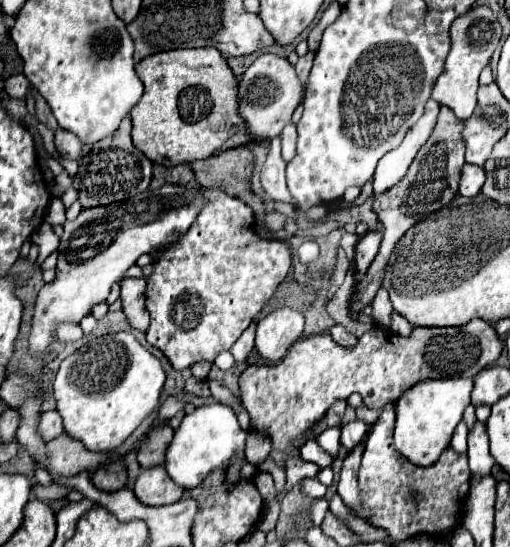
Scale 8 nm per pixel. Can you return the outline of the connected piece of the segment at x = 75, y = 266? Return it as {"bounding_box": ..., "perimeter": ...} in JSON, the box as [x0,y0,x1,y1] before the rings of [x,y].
{"bounding_box":[28,184,206,356],"perimeter":[[[164,184],[122,202],[82,210],[76,220],[64,222],[56,280],[42,286],[36,296],[28,352],[32,356],[46,352],[58,326],[80,324],[84,316],[92,314],[92,308],[106,302],[112,284],[120,282],[126,270],[134,266],[142,254],[154,254],[182,238],[206,202],[200,184],[192,188],[184,184]]]}

